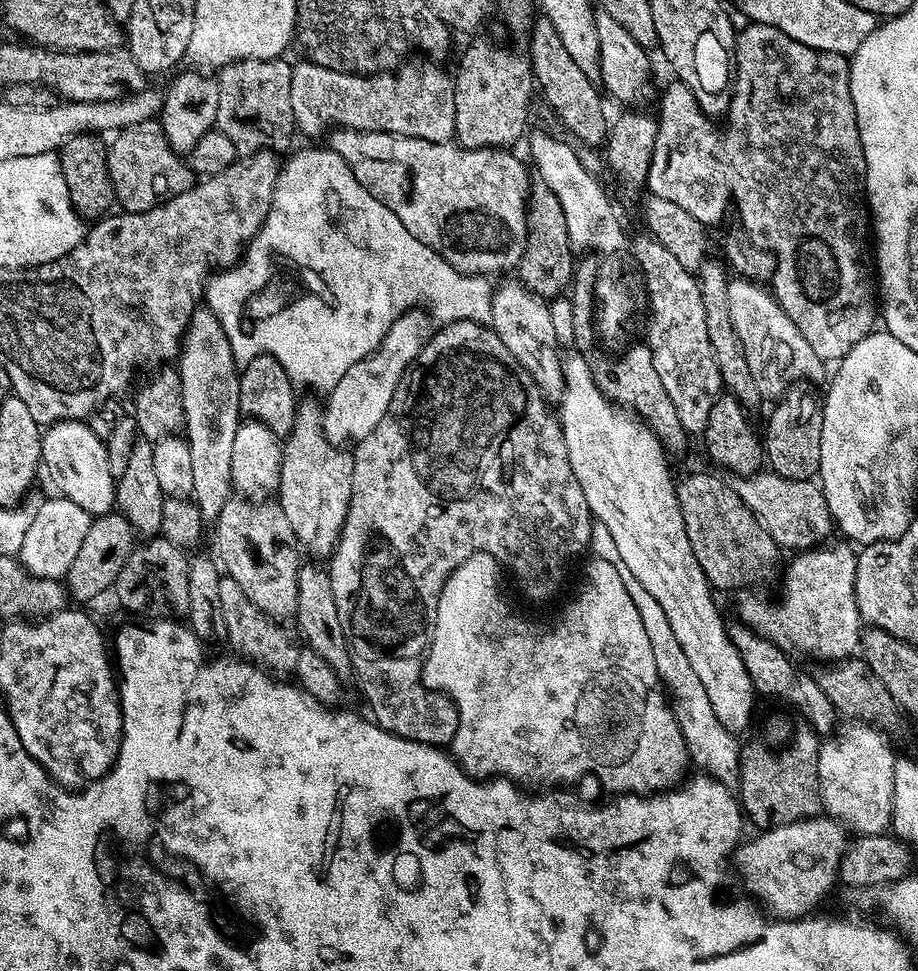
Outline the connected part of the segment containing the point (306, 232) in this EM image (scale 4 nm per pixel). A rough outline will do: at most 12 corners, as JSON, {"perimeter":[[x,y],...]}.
{"perimeter":[[331,148],[283,161],[203,299],[327,394],[402,313],[491,325]]}

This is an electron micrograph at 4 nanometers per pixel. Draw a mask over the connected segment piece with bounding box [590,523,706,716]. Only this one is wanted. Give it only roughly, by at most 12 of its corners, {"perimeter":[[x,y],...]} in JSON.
{"perimeter":[[593,523],[590,552],[622,577],[654,650],[660,683],[680,692],[679,714],[704,716],[706,692],[666,613],[622,562],[606,526]]}

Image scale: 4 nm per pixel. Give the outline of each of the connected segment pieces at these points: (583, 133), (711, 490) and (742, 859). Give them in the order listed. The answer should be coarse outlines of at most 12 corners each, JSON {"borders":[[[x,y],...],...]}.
{"borders":[[[533,19],[526,55],[569,137],[607,141],[610,116],[593,77],[554,22]],[[708,472],[676,485],[713,589],[756,588],[782,549]],[[821,814],[734,853],[745,893],[776,918],[819,909],[848,845]]]}

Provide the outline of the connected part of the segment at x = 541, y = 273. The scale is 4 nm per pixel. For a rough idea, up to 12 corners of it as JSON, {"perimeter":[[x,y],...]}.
{"perimeter":[[538,174],[529,181],[519,283],[545,301],[574,275],[566,214]]}

